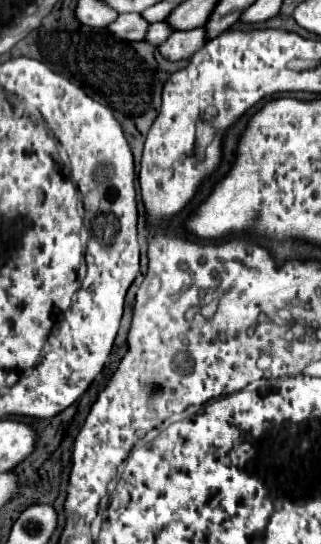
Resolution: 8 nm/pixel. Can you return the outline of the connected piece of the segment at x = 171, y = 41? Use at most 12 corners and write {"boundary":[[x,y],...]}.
{"boundary":[[206,30],[174,32],[158,46],[166,60],[188,60],[200,50]]}

